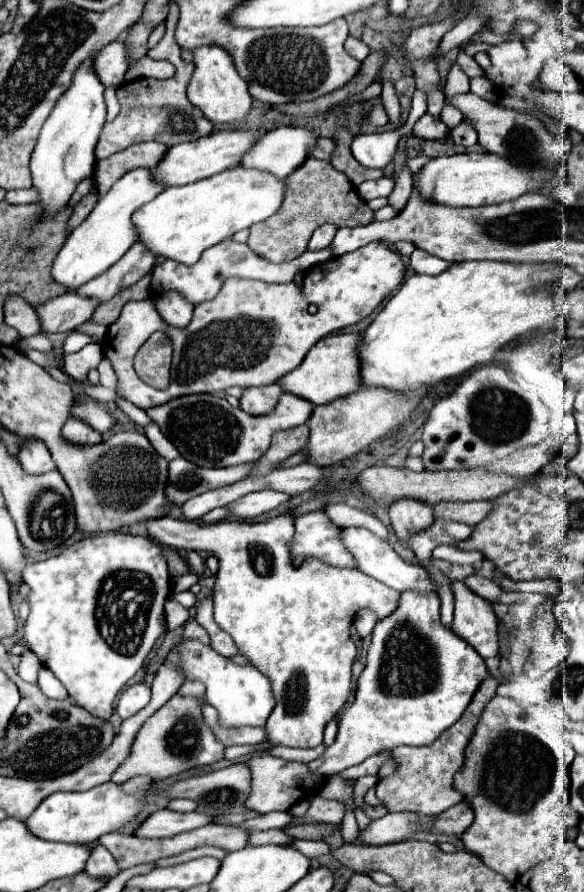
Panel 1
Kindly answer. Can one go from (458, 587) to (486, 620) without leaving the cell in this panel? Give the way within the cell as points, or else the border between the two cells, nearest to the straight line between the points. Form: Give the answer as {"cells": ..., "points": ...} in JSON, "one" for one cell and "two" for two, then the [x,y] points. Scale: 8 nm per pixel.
{"cells":"one","points":[[481,620]]}

